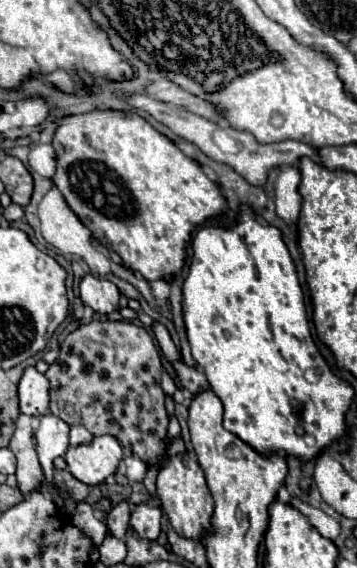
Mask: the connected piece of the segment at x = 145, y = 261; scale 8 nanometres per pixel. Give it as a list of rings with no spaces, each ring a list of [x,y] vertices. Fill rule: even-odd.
[[[94,110],[88,114],[66,116],[58,124],[52,140],[58,154],[58,168],[52,180],[74,214],[102,246],[114,250],[122,258],[126,268],[140,272],[146,280],[178,274],[186,260],[186,242],[190,240],[192,230],[208,218],[228,210],[220,188],[202,172],[198,162],[186,158],[174,142],[164,134],[158,134],[154,126],[134,112]]]

